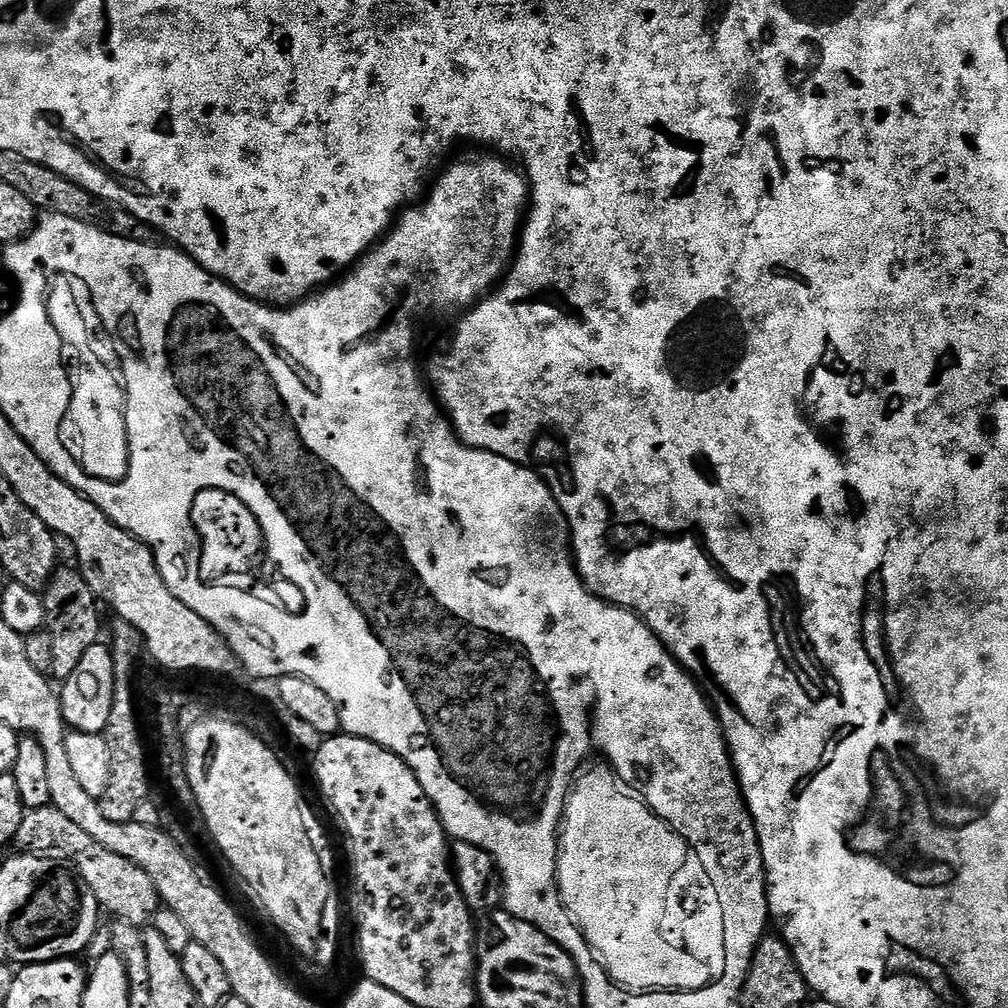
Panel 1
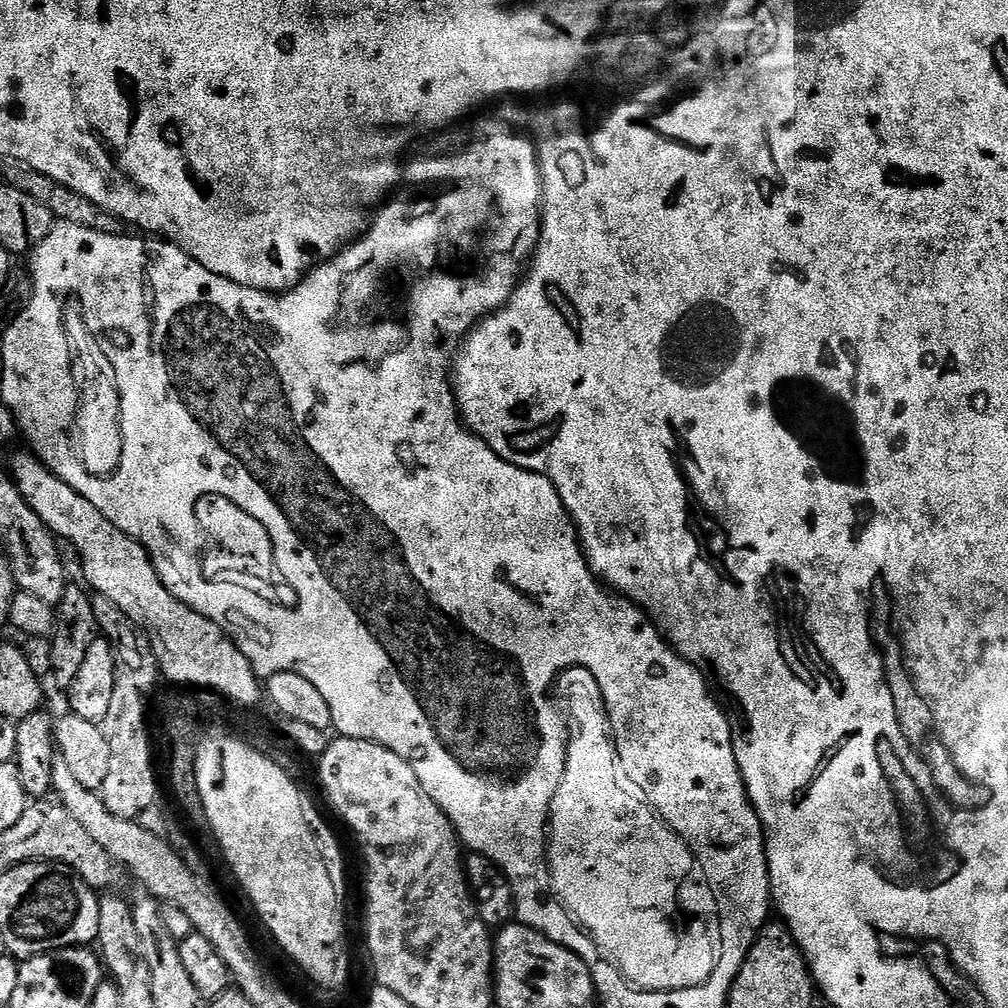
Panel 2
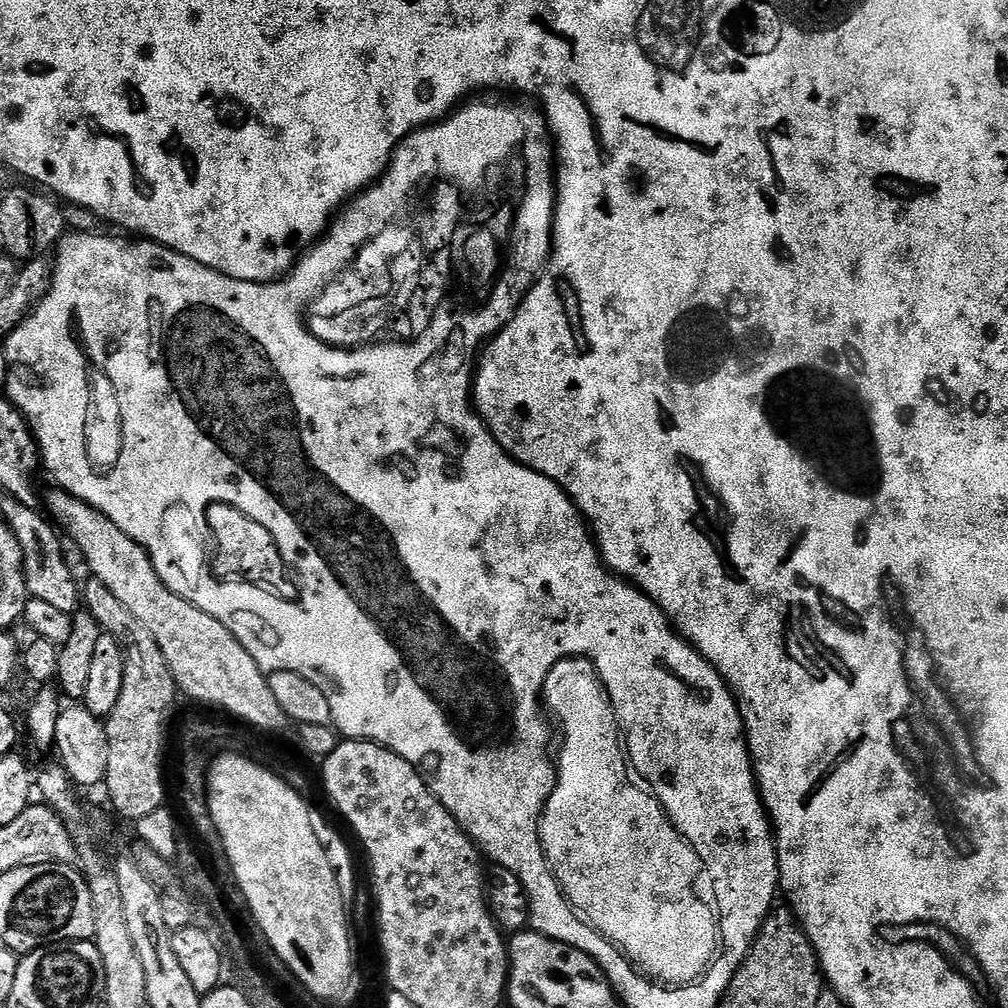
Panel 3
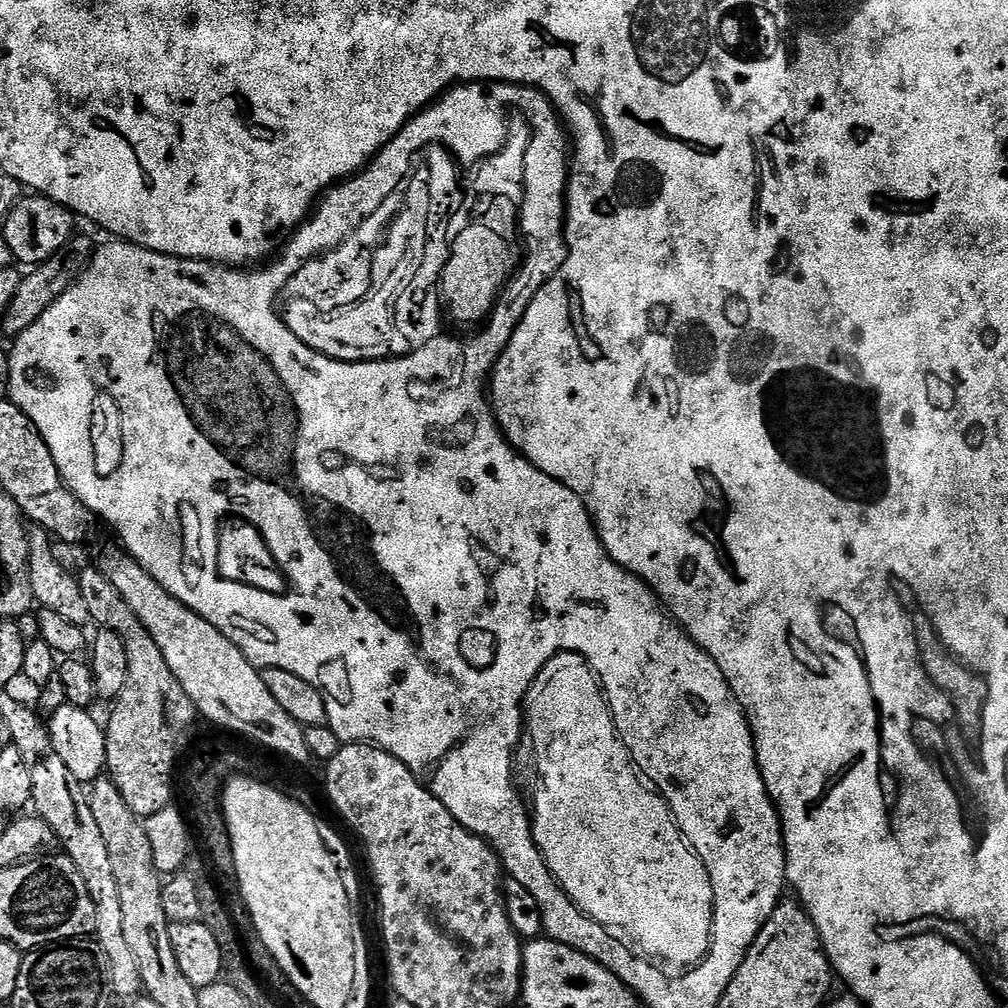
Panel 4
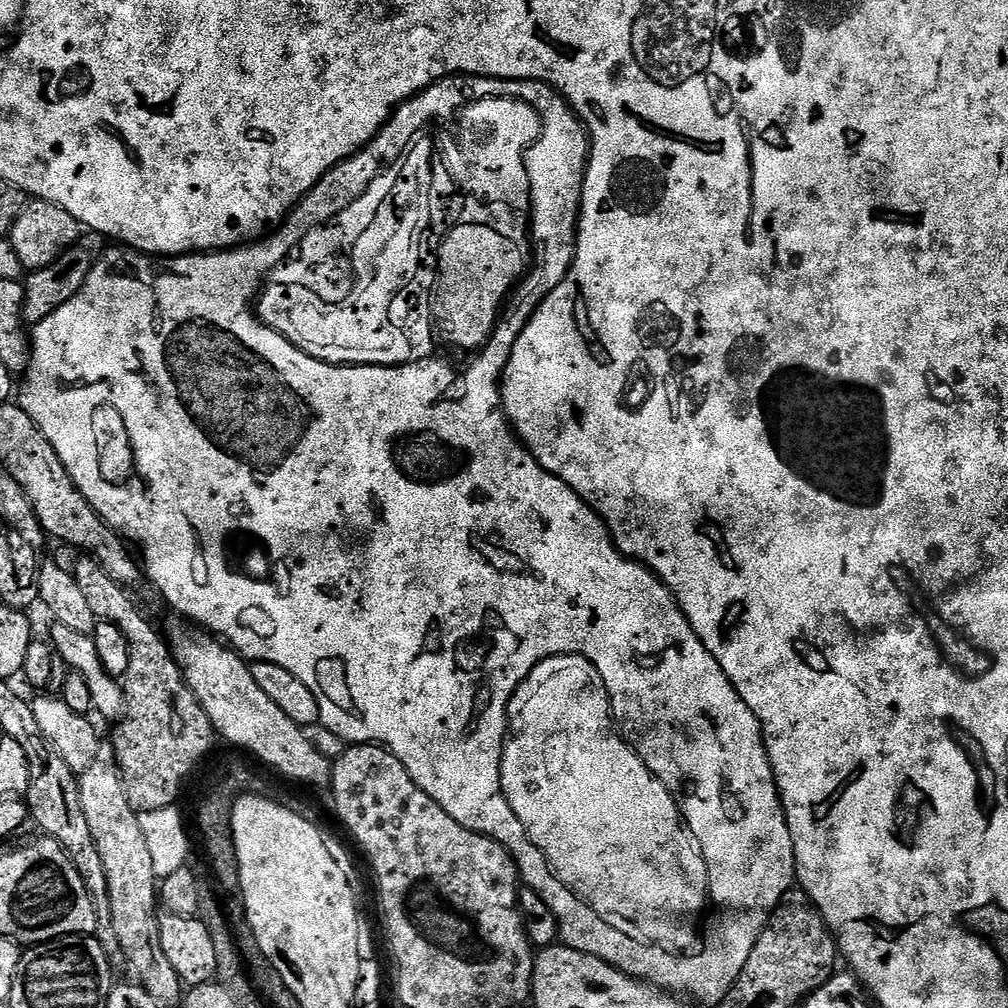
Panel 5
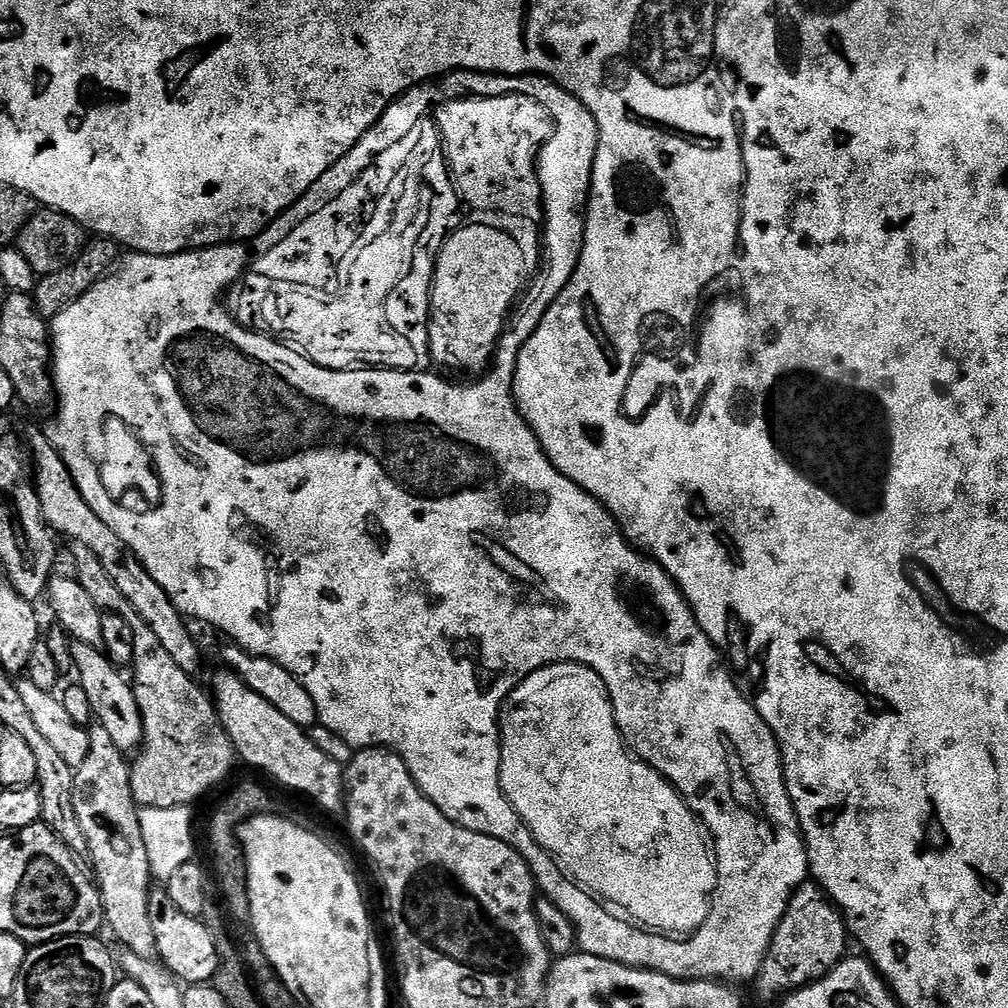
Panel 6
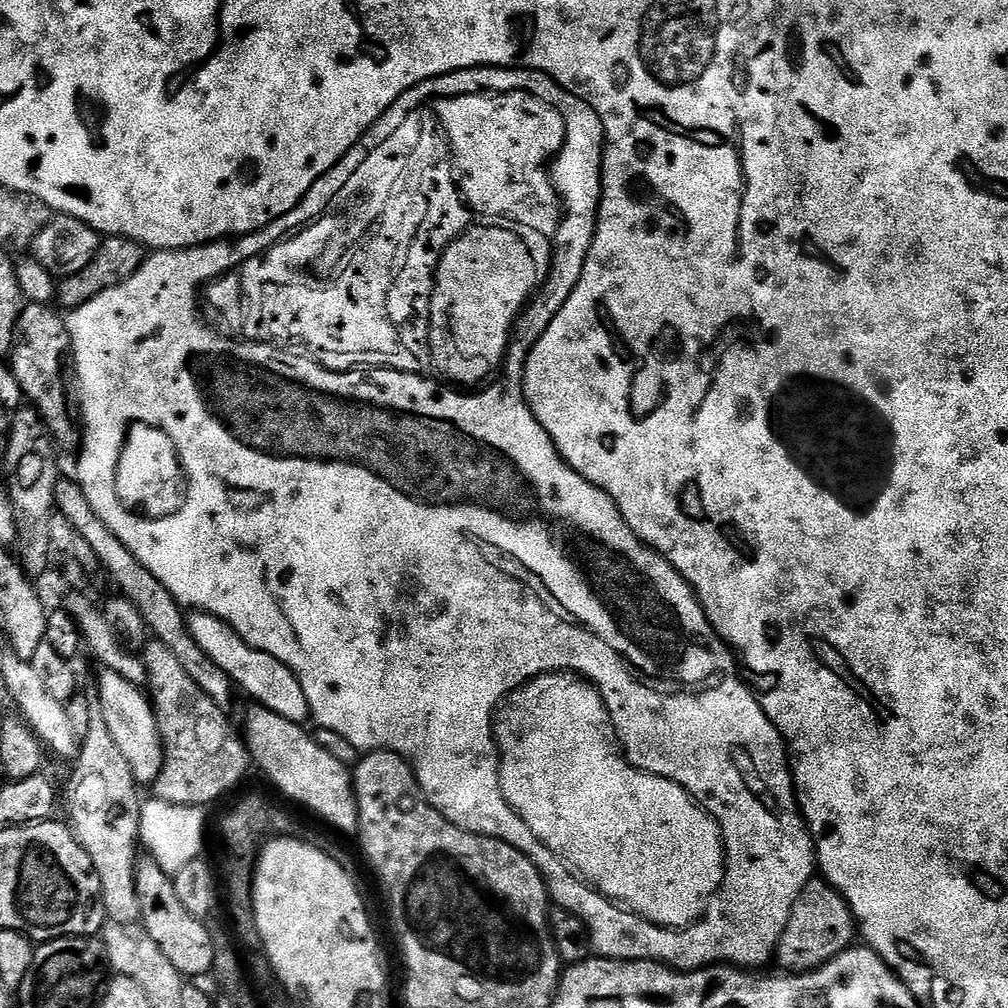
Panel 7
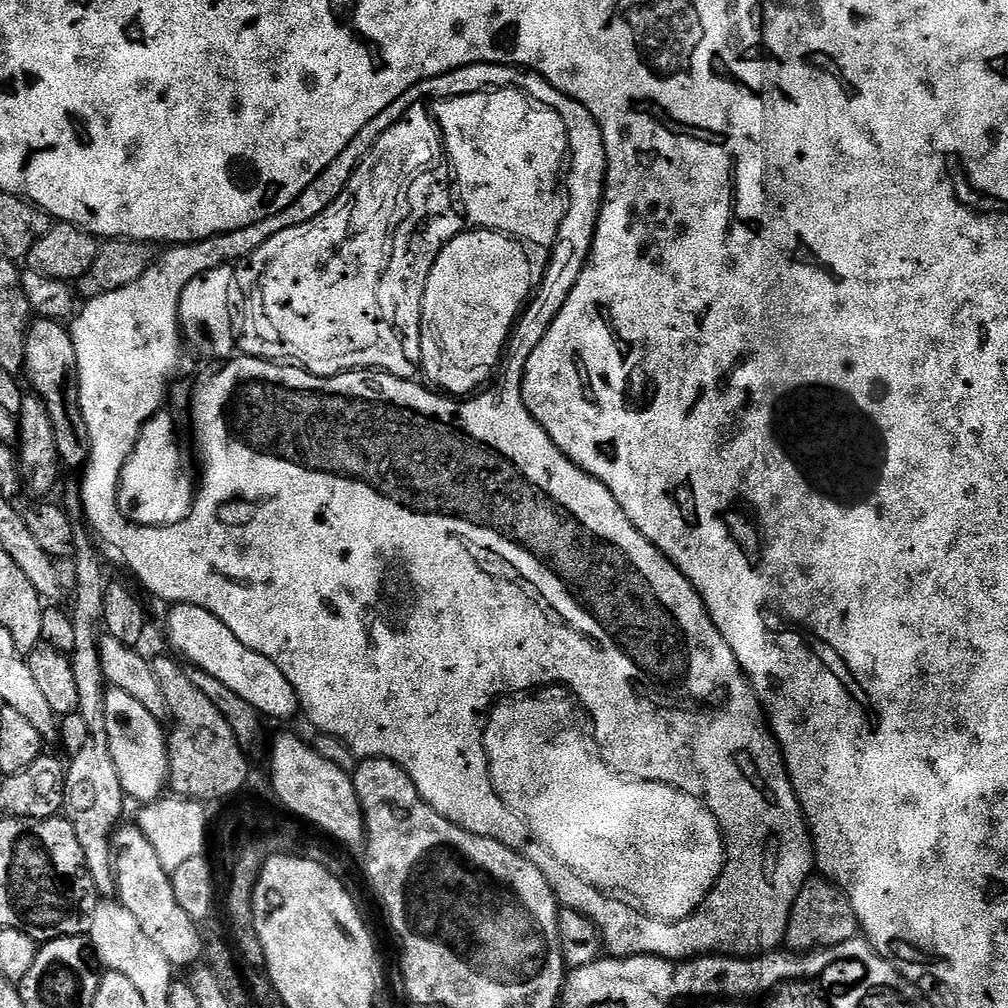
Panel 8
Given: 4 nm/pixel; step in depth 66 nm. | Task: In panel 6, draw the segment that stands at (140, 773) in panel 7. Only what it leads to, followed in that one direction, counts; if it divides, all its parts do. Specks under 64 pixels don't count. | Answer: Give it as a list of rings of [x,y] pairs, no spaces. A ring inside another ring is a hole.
[[[75,641],[72,646],[72,668],[77,672],[78,682],[82,690],[86,690],[86,698],[90,698],[92,715],[95,723],[106,728],[114,740],[114,744],[123,750],[139,749],[144,738],[144,727],[138,710],[136,695],[129,677],[124,676],[119,667],[108,659],[101,649],[86,646],[86,642]]]

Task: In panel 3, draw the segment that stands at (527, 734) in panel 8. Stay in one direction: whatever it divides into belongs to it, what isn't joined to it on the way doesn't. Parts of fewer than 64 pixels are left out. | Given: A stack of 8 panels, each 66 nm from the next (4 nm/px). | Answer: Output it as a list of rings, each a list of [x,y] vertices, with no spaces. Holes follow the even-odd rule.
[[[569,658],[559,660],[550,670],[550,674],[544,683],[542,704],[545,709],[552,711],[554,719],[560,723],[560,732],[564,735],[564,745],[560,748],[560,765],[555,765],[556,785],[550,794],[550,798],[544,803],[544,812],[540,815],[540,845],[544,851],[544,861],[547,862],[545,872],[548,872],[548,880],[556,884],[556,896],[564,900],[564,908],[588,928],[588,932],[596,932],[648,988],[660,988],[660,992],[688,992],[688,988],[696,988],[696,984],[704,984],[708,980],[708,972],[724,960],[724,952],[728,952],[728,944],[724,944],[724,912],[720,912],[720,896],[716,896],[716,882],[712,888],[712,900],[704,900],[696,892],[696,876],[698,868],[703,863],[691,848],[688,841],[680,837],[680,832],[672,825],[672,821],[664,812],[659,800],[652,795],[651,791],[634,775],[629,761],[626,759],[625,749],[622,747],[622,737],[619,728],[616,727],[616,715],[612,709],[612,703],[608,697],[608,691],[604,683],[600,681],[600,675],[596,666],[583,658]]]

